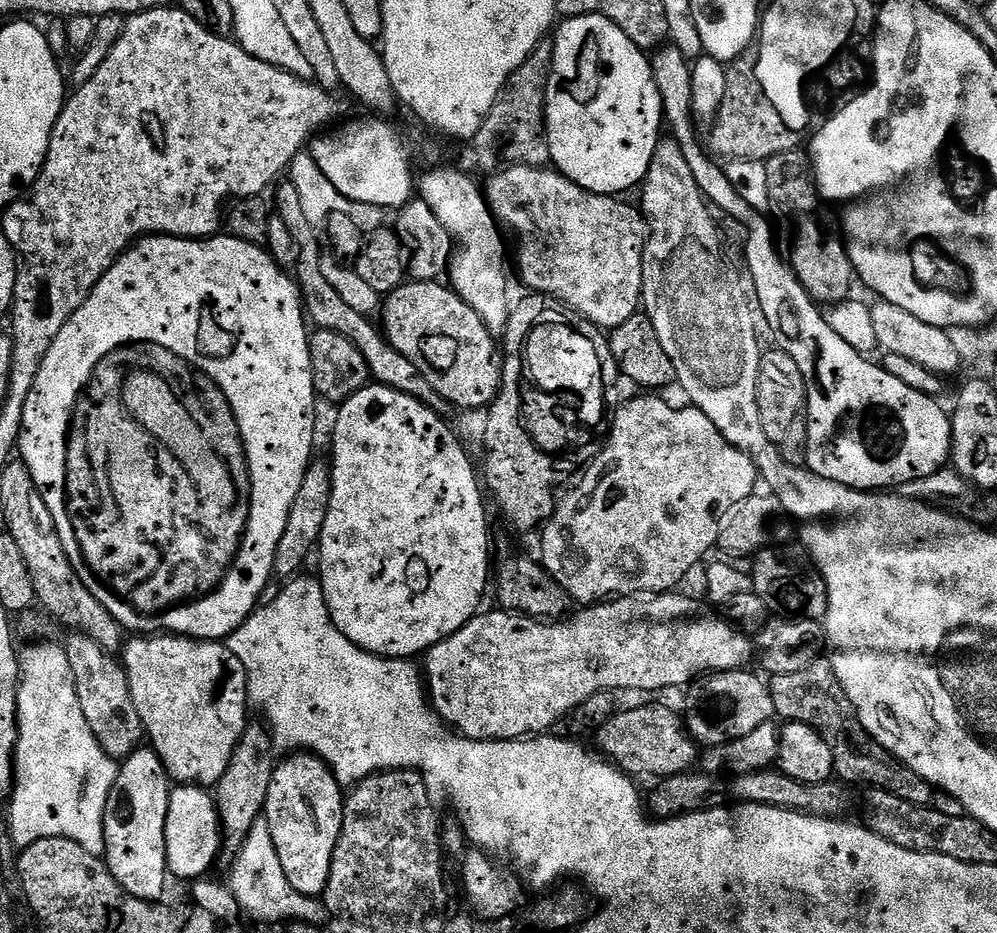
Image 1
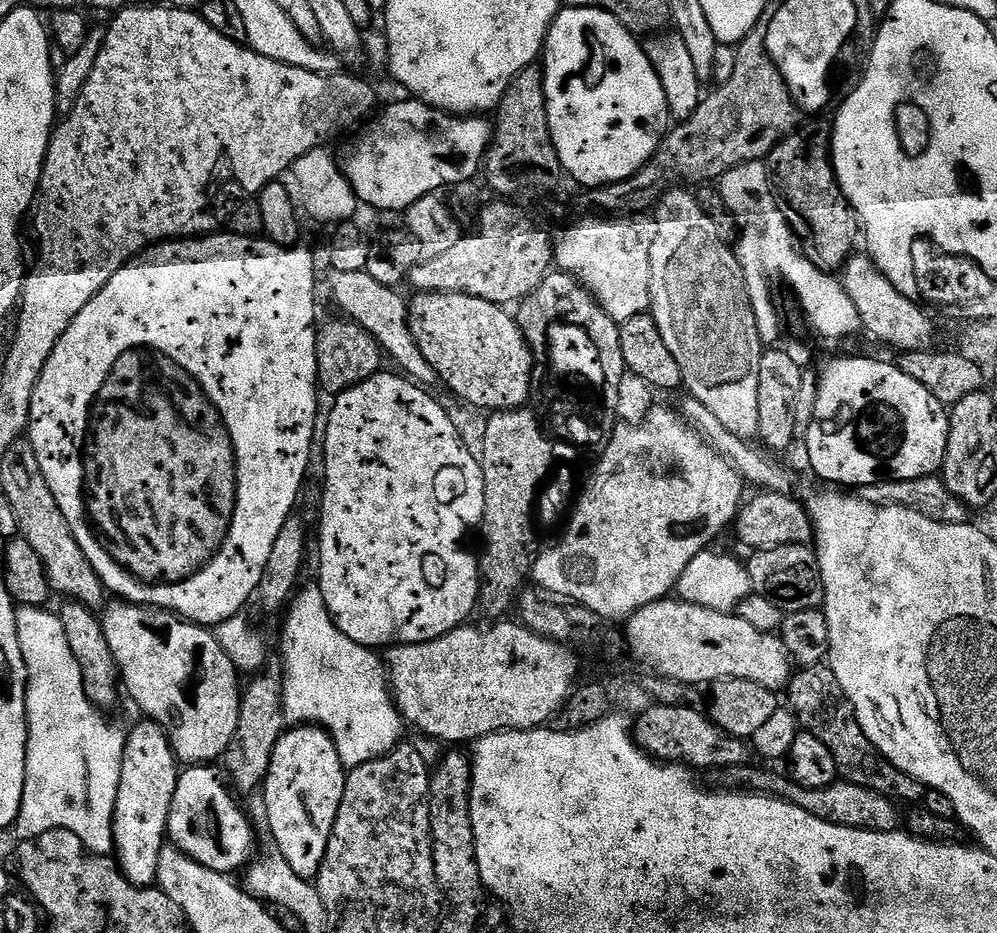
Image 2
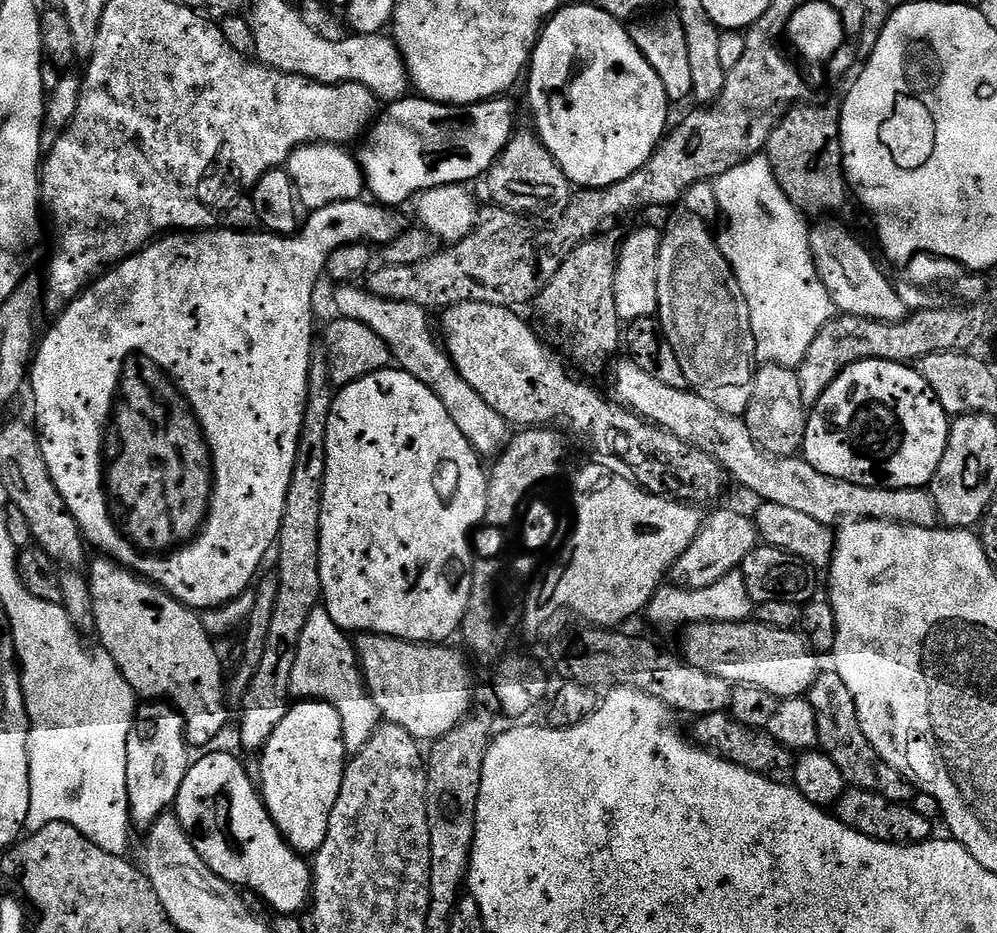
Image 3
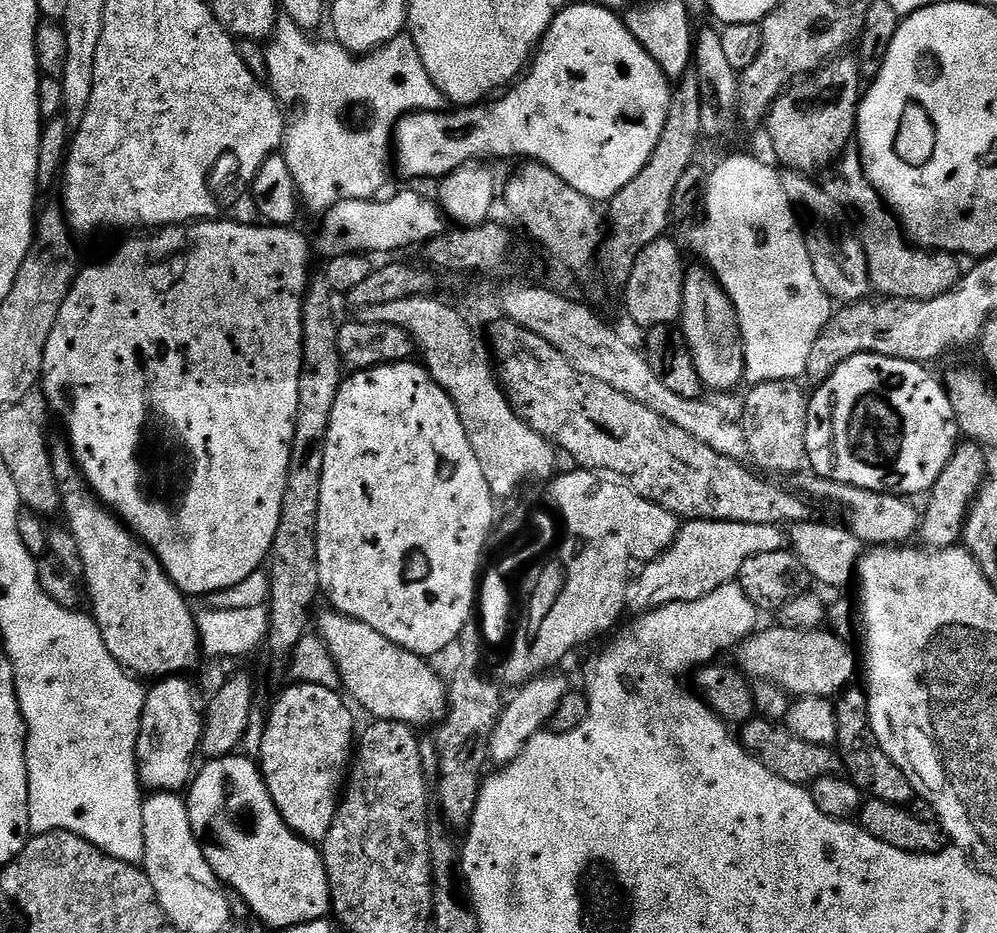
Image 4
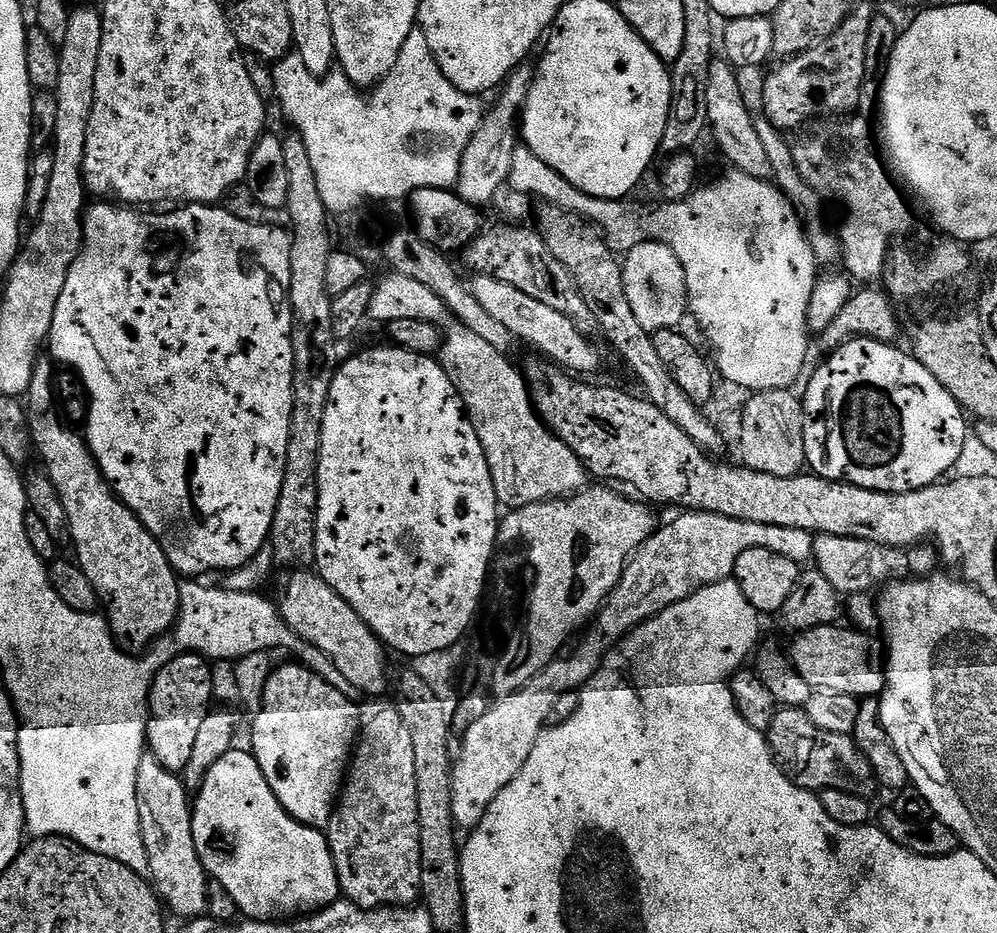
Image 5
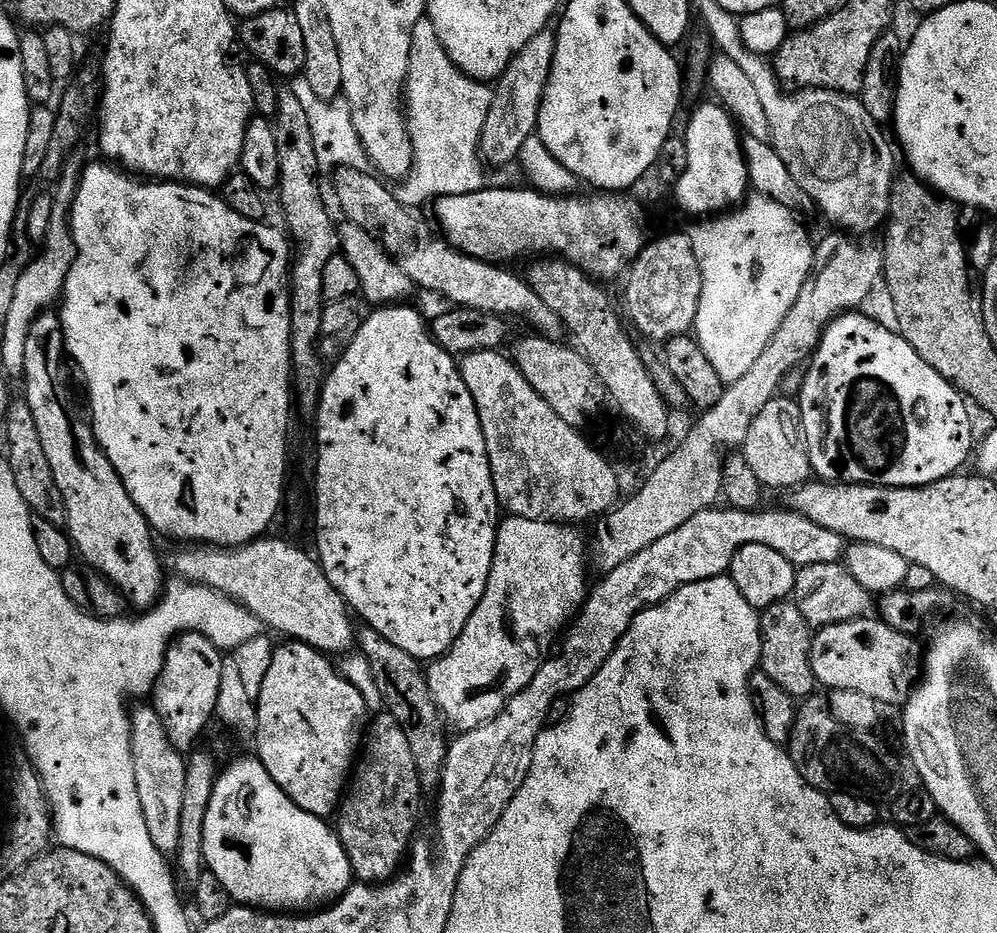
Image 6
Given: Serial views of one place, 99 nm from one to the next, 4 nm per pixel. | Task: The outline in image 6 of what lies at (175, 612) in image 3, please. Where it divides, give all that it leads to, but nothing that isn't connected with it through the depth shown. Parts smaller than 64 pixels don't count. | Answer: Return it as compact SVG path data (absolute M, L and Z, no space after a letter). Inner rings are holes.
M45 310L36 317L26 338L23 395L30 406L30 414L34 414L38 438L42 438L42 451L50 461L54 482L58 482L58 490L62 490L68 511L66 531L83 563L102 573L129 605L132 603L136 610L147 610L161 599L166 587L164 568L152 541L154 530L138 506L134 506L122 478L100 449L85 413L84 416L80 413L64 381L60 359L65 356L60 317L55 311Z

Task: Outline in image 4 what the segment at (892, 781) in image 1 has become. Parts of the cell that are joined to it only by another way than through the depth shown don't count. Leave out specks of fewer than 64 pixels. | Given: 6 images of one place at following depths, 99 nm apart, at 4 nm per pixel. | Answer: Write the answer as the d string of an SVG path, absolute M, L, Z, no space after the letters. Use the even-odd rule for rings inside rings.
M852 686L835 701L835 705L836 715L840 717L835 747L840 753L840 763L847 779L851 780L865 797L901 806L911 805L914 793L910 778L906 778L906 774L902 774L902 770L894 766L894 762L874 738L874 730L868 721L867 695Z

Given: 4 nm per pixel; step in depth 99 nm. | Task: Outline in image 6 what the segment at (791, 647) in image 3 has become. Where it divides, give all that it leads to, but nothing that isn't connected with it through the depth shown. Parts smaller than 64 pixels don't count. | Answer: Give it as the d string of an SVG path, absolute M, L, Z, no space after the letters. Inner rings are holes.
M861 618L821 628L812 637L812 669L816 683L823 687L825 684L828 690L855 690L858 694L866 694L866 698L880 706L903 705L912 695L912 689L922 672L921 649L912 648L912 644L913 637L903 636L879 618Z

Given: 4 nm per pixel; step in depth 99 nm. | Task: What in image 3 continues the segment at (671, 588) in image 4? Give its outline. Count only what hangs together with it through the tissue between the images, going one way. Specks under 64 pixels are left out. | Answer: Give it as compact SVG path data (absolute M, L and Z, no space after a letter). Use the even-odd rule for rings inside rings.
M716 512L705 519L700 526L699 534L690 542L686 554L670 570L673 585L681 588L705 588L714 586L726 574L737 571L744 559L758 546L758 533L755 519L751 515L743 516L740 512Z

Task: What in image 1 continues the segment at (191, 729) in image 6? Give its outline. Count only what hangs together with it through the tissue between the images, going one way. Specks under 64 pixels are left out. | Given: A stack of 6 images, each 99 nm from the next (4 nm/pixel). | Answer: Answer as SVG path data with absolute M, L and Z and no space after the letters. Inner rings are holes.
M141 746L124 757L106 802L102 859L116 881L134 898L153 902L165 899L164 883L170 880L164 837L169 791L170 777L164 763L151 747Z

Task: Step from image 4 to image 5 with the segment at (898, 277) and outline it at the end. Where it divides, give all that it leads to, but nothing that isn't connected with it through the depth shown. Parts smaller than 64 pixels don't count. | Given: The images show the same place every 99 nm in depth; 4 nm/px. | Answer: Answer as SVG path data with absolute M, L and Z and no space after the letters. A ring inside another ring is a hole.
M860 114L817 119L804 134L805 136L800 141L792 144L792 153L794 162L798 166L798 174L802 174L804 181L820 195L820 199L825 205L833 204L836 207L836 216L840 219L838 239L842 264L843 267L848 267L847 275L853 281L861 280L861 285L871 285L879 276L881 279L885 275L890 249L894 244L892 239L908 224L908 204L904 201L905 193L903 191L900 193L896 189L897 181L890 175L889 169L878 151L878 140L874 135L873 125L871 128L860 117Z

